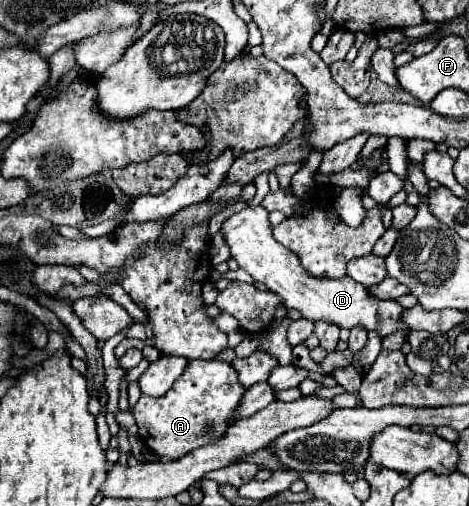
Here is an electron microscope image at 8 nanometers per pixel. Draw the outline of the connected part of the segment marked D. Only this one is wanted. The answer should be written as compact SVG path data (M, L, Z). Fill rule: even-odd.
M257 205L255 209L245 207L243 211L235 213L223 223L221 231L231 247L231 257L239 263L239 267L245 269L255 281L267 285L267 289L277 293L287 309L301 311L305 319L335 323L341 329L363 327L365 331L375 331L381 339L397 331L405 335L409 333L409 327L401 321L405 309L397 301L379 301L377 297L371 297L369 289L355 283L351 277L309 277L307 271L303 271L299 257L291 249L275 241L269 223L269 211L263 211L261 205Z

